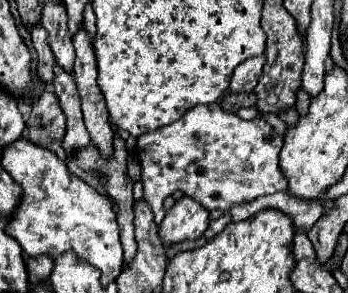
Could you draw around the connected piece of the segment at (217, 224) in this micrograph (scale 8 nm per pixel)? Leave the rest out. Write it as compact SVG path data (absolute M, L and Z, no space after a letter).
M223 215L223 217L215 219L215 221L211 221L211 223L209 223L209 229L207 229L207 233L205 233L205 237L207 237L207 239L215 237L219 231L223 231L223 227L225 227L229 221L231 221L229 215Z

